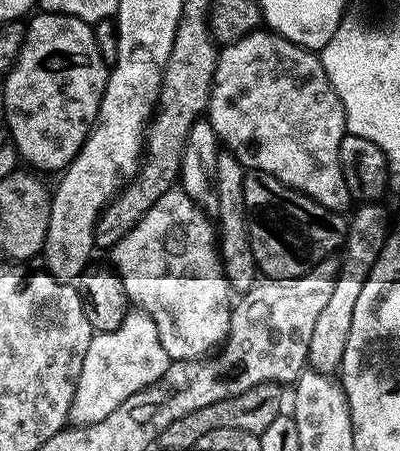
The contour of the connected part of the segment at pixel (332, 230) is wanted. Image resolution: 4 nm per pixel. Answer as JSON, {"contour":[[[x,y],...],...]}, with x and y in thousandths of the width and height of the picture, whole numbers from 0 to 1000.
{"contour":[[[618,377],[610,392],[610,455],[630,561],[648,603],[663,616],[750,614],[800,579],[828,572],[863,541],[870,494],[848,470],[825,468],[788,441],[753,432],[685,388]]]}

